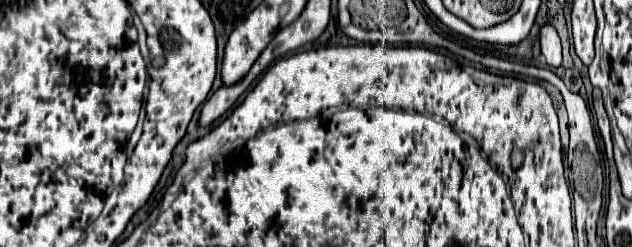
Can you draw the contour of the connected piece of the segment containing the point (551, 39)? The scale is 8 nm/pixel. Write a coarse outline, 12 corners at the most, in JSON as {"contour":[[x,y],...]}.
{"contour":[[551,25],[541,29],[541,53],[561,67],[561,41]]}

